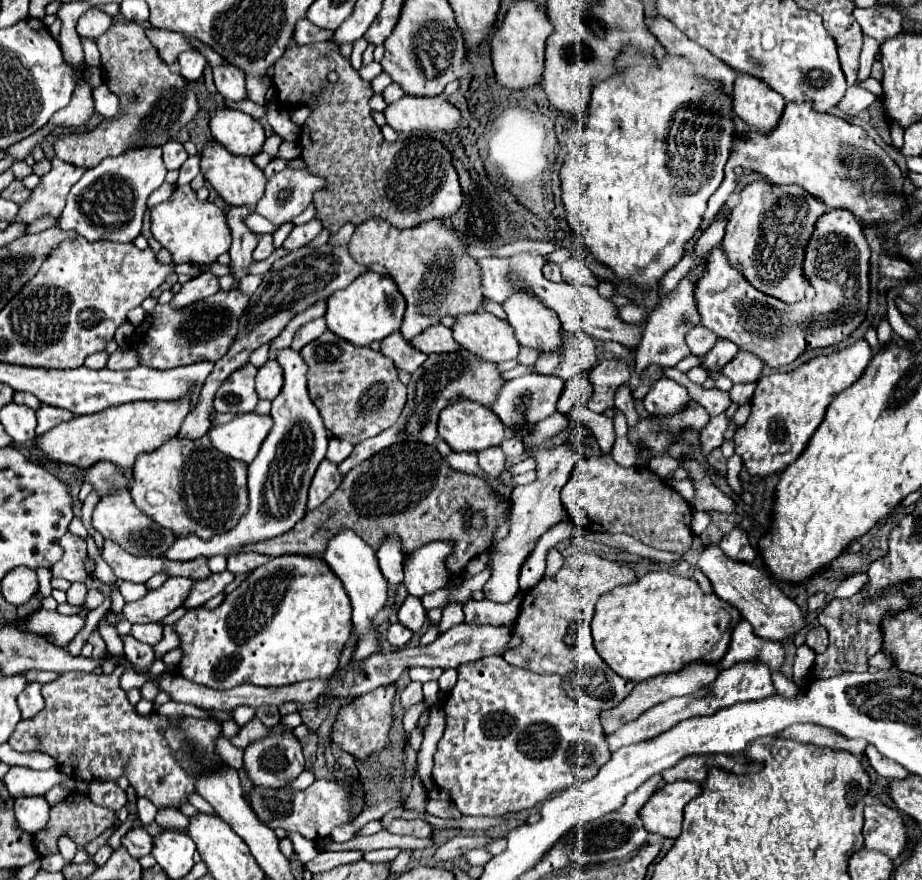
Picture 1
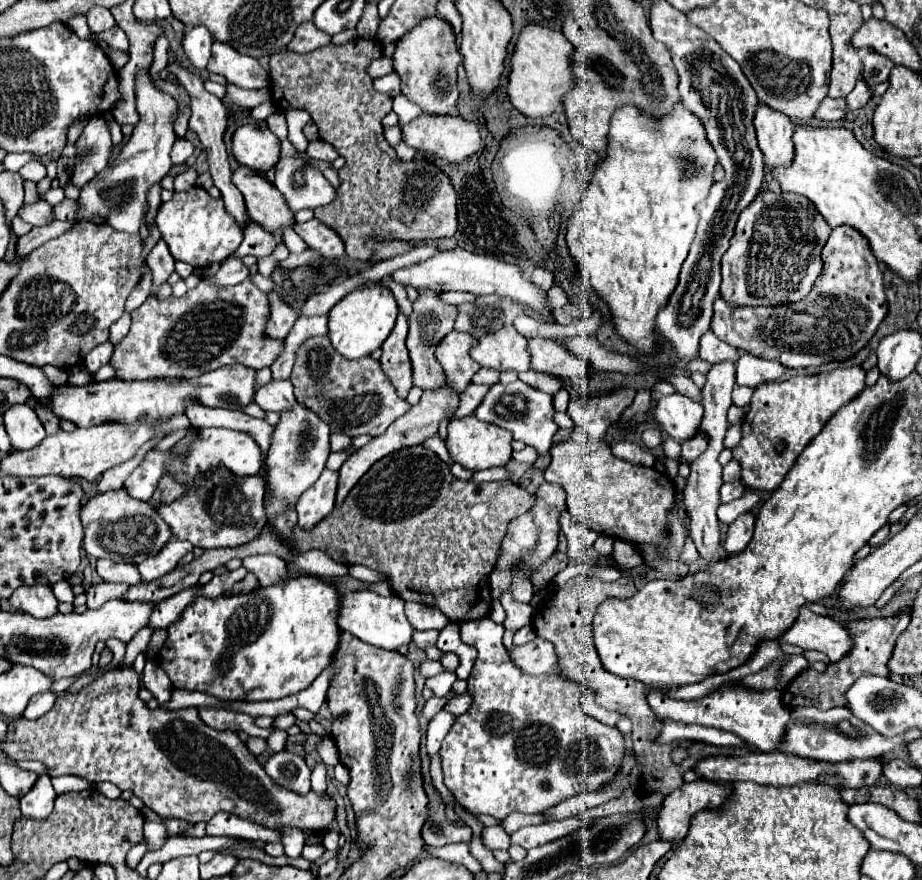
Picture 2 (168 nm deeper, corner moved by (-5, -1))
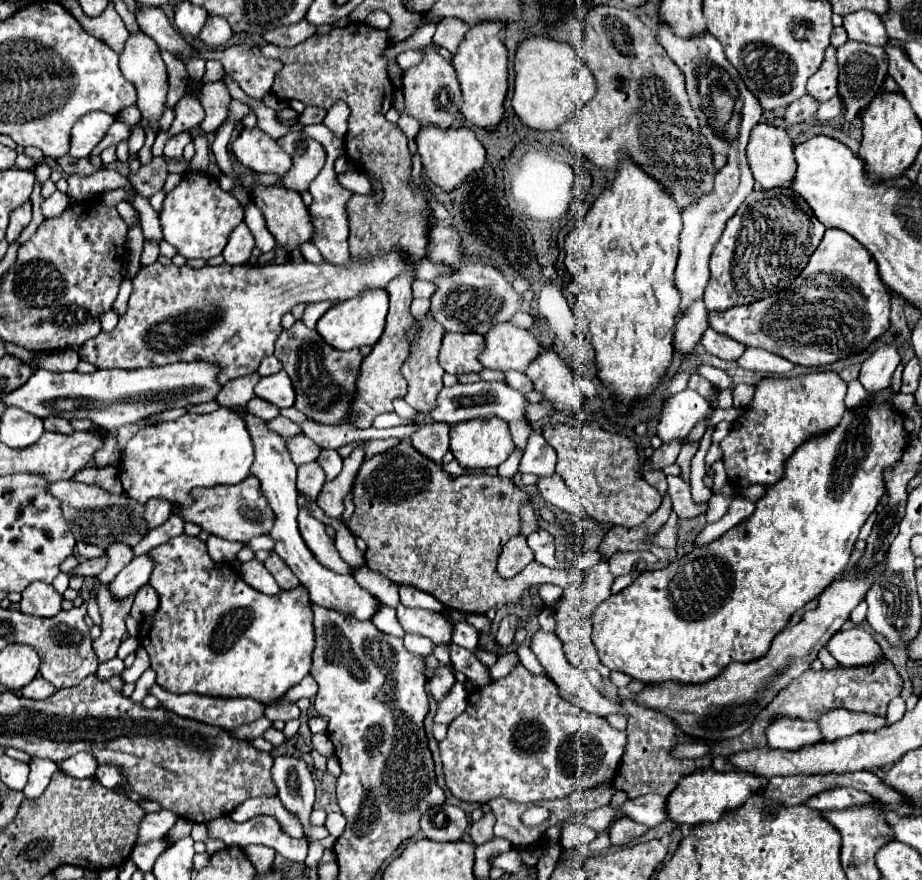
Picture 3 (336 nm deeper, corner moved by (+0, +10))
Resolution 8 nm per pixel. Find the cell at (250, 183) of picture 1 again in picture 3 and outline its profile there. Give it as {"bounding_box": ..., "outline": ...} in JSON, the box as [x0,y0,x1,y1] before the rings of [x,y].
{"bounding_box":[252,186,312,250],"outline":[[[258,186],[252,194],[256,206],[264,212],[266,226],[276,238],[278,246],[290,250],[300,248],[300,244],[312,238],[312,222],[308,208],[294,190],[282,186]]]}

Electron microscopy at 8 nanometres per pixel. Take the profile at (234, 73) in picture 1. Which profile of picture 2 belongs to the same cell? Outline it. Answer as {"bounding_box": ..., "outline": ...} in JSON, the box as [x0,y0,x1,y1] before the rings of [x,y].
{"bounding_box":[207,43,269,89],"outline":[[[213,43],[213,55],[207,65],[209,73],[219,73],[227,83],[243,89],[263,89],[269,87],[269,71],[265,71],[257,59],[239,55],[233,47],[225,43]]]}

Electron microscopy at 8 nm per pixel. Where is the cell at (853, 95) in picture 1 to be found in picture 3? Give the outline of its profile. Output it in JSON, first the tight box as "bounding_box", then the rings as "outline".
{"bounding_box":[784,96,818,126],"outline":[[[802,96],[800,100],[794,100],[786,112],[784,112],[784,120],[788,126],[794,126],[794,124],[800,124],[800,122],[810,122],[814,112],[818,110],[818,104],[814,104],[814,100],[810,100],[808,96]]]}

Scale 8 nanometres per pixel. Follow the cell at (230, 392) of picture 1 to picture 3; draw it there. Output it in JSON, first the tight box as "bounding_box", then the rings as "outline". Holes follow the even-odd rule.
{"bounding_box":[2,362,222,430],"outline":[[[178,362],[162,368],[140,370],[96,370],[92,374],[36,370],[26,384],[2,396],[2,402],[6,406],[22,408],[38,418],[88,418],[106,430],[118,430],[124,424],[132,424],[170,408],[216,400],[222,386],[214,380],[214,372],[218,372],[218,368],[210,368],[202,362]],[[64,400],[72,400],[70,410],[62,408]]]}

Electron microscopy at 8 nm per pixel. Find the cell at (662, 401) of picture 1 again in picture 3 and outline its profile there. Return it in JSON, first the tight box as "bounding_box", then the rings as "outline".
{"bounding_box":[658,388,710,444],"outline":[[[686,388],[664,404],[658,424],[658,438],[664,444],[672,440],[686,440],[690,430],[710,414],[710,404],[698,396],[698,392]]]}

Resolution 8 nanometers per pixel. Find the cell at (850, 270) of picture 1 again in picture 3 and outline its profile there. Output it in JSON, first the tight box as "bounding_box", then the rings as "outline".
{"bounding_box":[708,228,890,366],"outline":[[[830,228],[830,230],[826,230],[826,234],[824,234],[820,246],[816,248],[816,252],[812,254],[808,266],[798,274],[798,280],[794,280],[790,290],[786,290],[782,294],[776,294],[772,298],[766,298],[766,300],[758,300],[758,302],[754,302],[750,306],[730,308],[728,312],[714,312],[714,314],[708,316],[708,320],[710,320],[710,328],[714,328],[714,330],[718,330],[718,332],[722,332],[722,334],[726,334],[726,336],[730,336],[734,340],[740,340],[746,346],[764,348],[764,350],[768,350],[768,352],[772,352],[776,356],[782,356],[782,358],[790,360],[792,364],[800,364],[800,366],[830,366],[834,362],[838,362],[838,360],[844,360],[844,358],[848,358],[852,354],[858,354],[858,352],[866,350],[876,338],[880,338],[890,328],[890,292],[884,288],[884,284],[882,284],[882,280],[878,276],[878,268],[874,264],[874,258],[866,252],[866,248],[862,248],[862,244],[858,244],[858,240],[854,240],[850,234],[838,232],[836,228]]]}

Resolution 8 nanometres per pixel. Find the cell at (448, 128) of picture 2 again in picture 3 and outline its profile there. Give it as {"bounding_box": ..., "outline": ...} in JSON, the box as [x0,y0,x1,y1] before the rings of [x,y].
{"bounding_box":[416,126,486,192],"outline":[[[464,126],[456,128],[456,130],[448,128],[446,132],[442,132],[438,128],[420,128],[420,132],[416,136],[416,144],[418,144],[418,154],[422,158],[426,176],[446,192],[462,186],[466,182],[466,178],[472,172],[480,170],[486,162],[484,146],[478,142],[476,134]]]}

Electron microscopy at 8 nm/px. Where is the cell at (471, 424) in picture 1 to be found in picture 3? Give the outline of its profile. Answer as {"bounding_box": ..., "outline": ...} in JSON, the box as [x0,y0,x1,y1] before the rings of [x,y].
{"bounding_box":[450,420,514,470],"outline":[[[472,420],[466,424],[458,424],[458,428],[450,428],[450,450],[458,464],[466,470],[484,470],[500,466],[512,452],[514,442],[504,420]]]}

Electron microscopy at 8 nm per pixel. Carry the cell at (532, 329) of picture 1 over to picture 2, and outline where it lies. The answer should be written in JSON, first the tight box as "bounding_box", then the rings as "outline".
{"bounding_box":[527,337,588,394],"outline":[[[531,337],[527,341],[531,353],[531,367],[535,371],[559,375],[561,379],[565,379],[565,383],[571,383],[579,394],[587,391],[588,365],[577,355],[567,351],[567,347],[563,347],[561,341],[541,337]]]}

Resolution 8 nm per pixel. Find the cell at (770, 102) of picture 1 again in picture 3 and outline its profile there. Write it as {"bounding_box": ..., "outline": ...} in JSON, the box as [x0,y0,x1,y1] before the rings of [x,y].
{"bounding_box":[746,122,796,190],"outline":[[[760,122],[750,136],[746,158],[762,190],[788,188],[794,182],[796,160],[786,130]]]}

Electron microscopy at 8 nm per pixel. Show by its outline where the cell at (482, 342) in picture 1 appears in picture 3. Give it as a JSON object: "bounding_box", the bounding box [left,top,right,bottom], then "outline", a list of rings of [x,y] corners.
{"bounding_box":[478,322,540,372],"outline":[[[502,322],[486,334],[486,348],[478,358],[490,370],[518,370],[524,372],[540,354],[540,344],[530,330]]]}

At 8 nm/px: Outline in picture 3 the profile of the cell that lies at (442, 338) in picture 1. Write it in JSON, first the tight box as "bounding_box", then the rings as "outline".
{"bounding_box":[438,334,482,376],"outline":[[[446,334],[438,354],[438,362],[448,374],[454,376],[466,372],[480,372],[482,364],[478,362],[478,354],[482,350],[482,334]]]}

